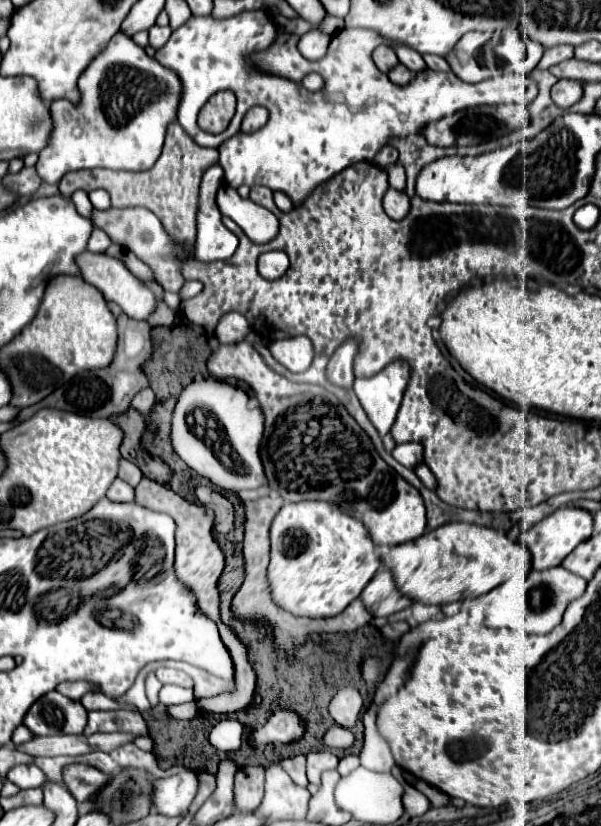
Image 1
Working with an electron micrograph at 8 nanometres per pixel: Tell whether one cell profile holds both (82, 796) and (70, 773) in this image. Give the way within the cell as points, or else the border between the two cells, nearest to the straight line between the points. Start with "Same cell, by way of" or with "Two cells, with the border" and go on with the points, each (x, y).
Same cell, by way of (73, 786)

